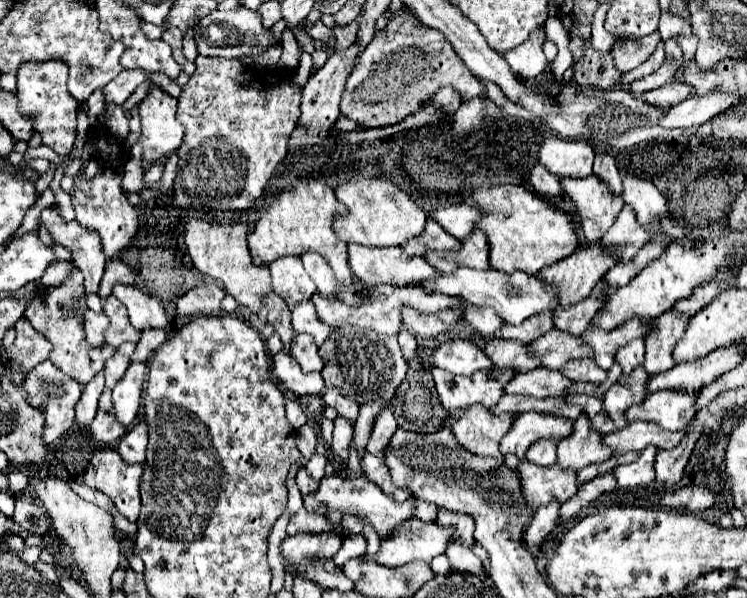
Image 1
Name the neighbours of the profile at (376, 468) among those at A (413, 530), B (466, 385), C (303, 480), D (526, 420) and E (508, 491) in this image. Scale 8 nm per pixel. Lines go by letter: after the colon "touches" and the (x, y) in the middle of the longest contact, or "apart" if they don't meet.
A: apart
B: apart
C: apart
D: apart
E: touches (392, 480)

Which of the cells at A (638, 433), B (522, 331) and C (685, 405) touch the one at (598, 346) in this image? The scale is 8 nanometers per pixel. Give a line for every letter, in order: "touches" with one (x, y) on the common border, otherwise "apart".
A: apart
B: apart
C: apart

